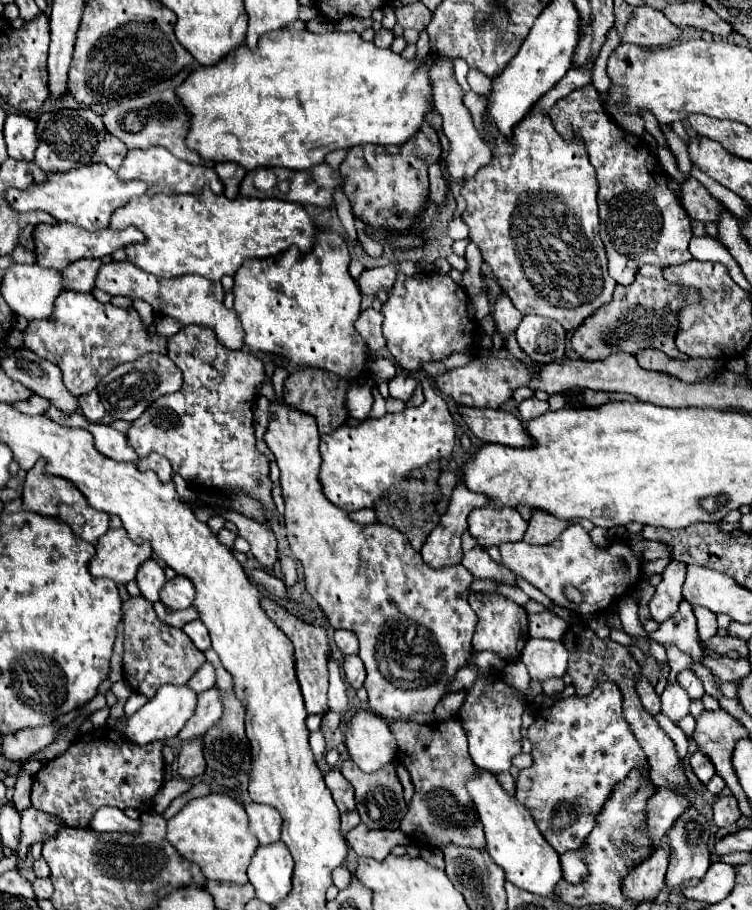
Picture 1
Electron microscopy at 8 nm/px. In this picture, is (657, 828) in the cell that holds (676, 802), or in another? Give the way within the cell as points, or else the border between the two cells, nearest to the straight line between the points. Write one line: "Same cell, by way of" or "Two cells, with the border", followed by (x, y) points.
Same cell, by way of (662, 823)

